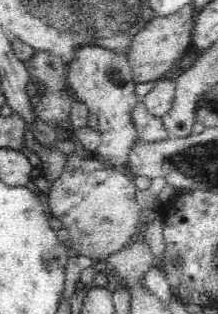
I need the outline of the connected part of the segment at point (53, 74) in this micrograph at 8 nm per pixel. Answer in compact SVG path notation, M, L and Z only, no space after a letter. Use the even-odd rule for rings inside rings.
M37 50L29 60L23 61L28 73L44 82L44 95L35 107L36 116L53 131L58 127L73 131L70 107L76 100L67 82L68 66L62 58Z

